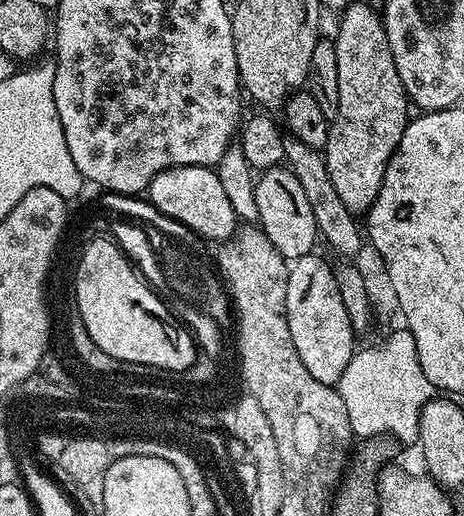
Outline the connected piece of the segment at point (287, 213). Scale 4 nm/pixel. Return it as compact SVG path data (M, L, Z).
M287 166L266 168L259 173L255 181L258 204L258 226L274 242L274 250L282 254L284 259L293 262L303 255L310 255L318 244L318 233L314 214L310 210L310 201L306 199L306 190L302 190L302 182Z

